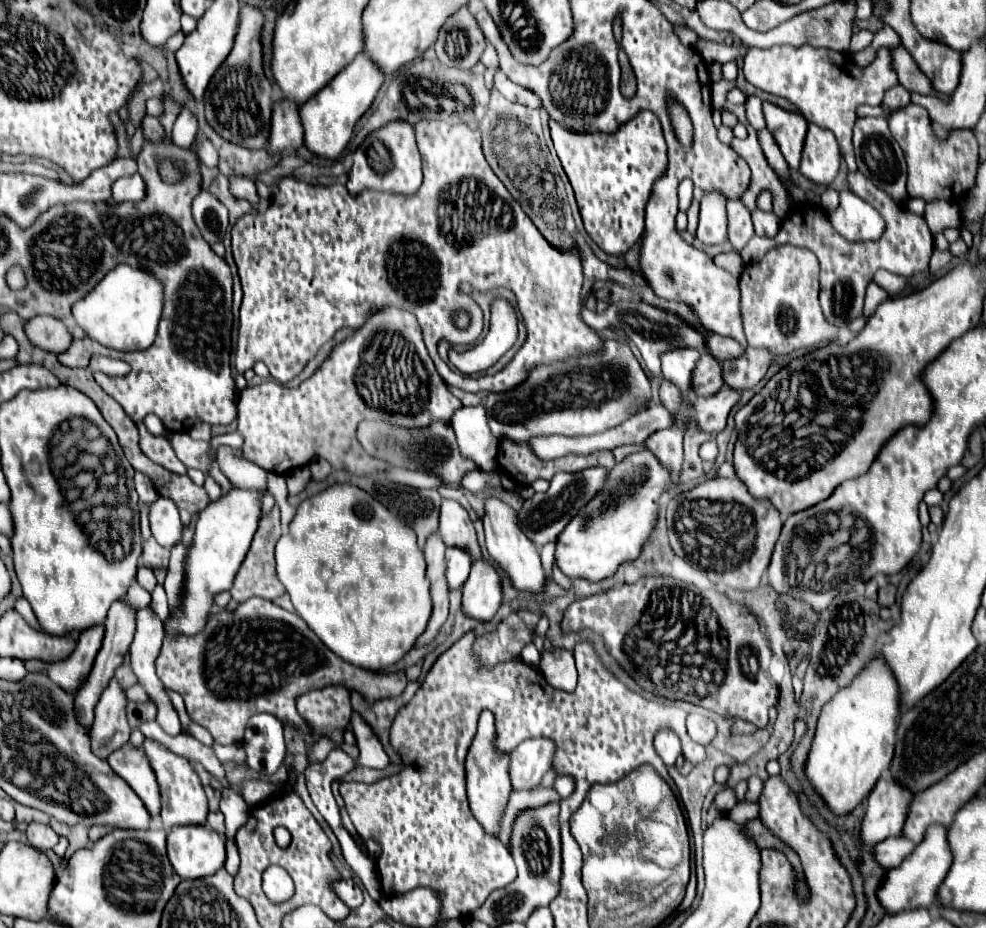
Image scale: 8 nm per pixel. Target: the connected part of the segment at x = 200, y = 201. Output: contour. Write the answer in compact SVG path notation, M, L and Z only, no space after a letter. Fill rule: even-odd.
M201 190L193 200L193 218L209 244L223 240L229 226L229 216L227 208L211 192Z

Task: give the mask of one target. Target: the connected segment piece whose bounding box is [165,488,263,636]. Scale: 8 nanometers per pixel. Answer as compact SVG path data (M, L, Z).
M231 488L199 514L195 524L195 536L189 546L189 556L185 564L187 582L185 582L183 604L179 610L171 612L169 618L165 620L165 632L195 636L197 632L201 632L201 628L205 628L205 620L209 618L207 614L213 604L213 596L217 592L231 588L233 578L241 562L245 560L245 554L251 546L257 524L263 516L261 498L263 498L263 492Z

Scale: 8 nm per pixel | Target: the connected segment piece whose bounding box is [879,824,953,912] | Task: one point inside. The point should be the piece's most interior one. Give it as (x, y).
(914, 884)

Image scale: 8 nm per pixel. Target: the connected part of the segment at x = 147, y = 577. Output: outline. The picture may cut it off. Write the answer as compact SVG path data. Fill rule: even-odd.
M145 566L139 568L139 572L137 572L137 582L139 582L147 592L151 592L151 590L155 588L155 584L157 584L153 572L151 572L149 568L145 568Z

